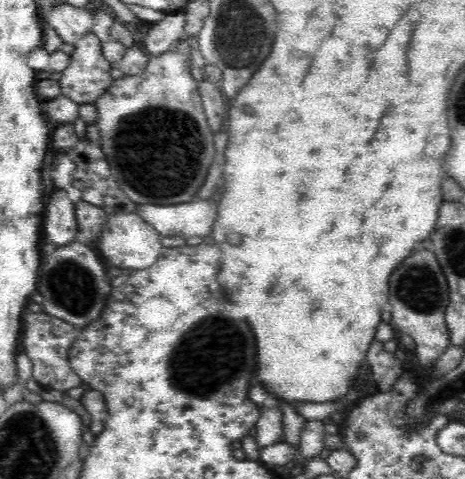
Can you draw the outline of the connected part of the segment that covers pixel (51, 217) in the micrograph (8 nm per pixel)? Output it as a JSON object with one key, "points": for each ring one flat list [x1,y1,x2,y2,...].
{"points":[[64,189,53,190,45,211,43,227,47,239,57,247,65,246,79,238,75,203,69,199]]}

